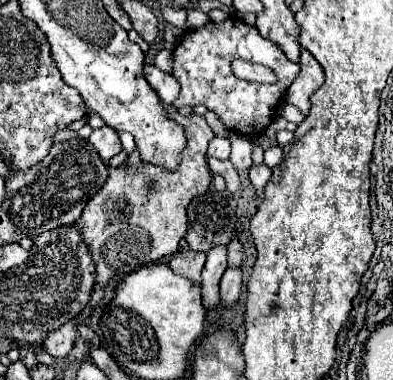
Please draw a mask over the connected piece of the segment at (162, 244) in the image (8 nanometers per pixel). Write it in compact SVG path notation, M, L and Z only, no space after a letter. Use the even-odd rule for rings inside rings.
M167 111L171 119L185 127L187 147L181 155L177 171L165 171L161 167L143 163L139 151L131 153L127 161L111 169L105 185L85 205L83 215L73 223L81 239L87 243L95 263L95 283L107 287L117 279L115 269L127 269L127 275L149 263L161 261L167 255L175 255L187 233L187 205L193 197L205 193L211 185L211 171L207 165L207 145L213 139L213 131L205 117L195 113L183 117Z

